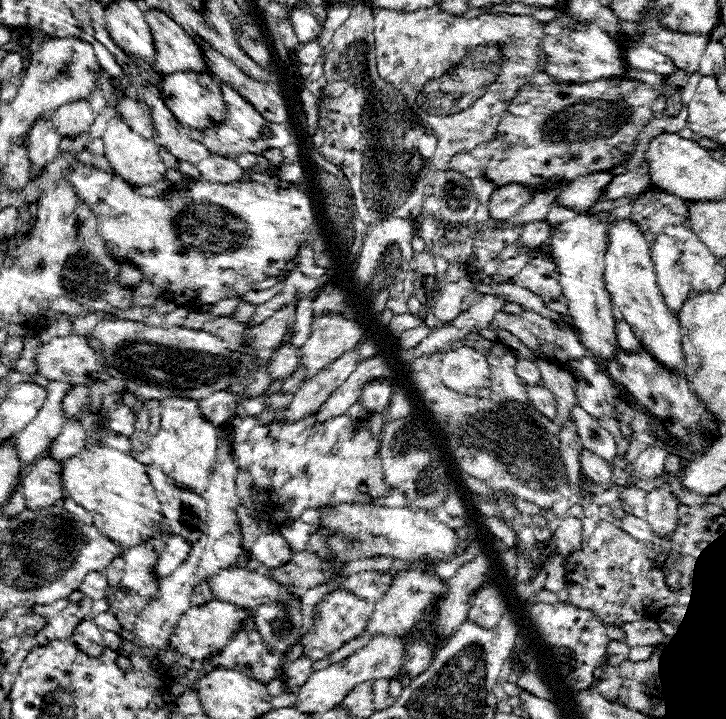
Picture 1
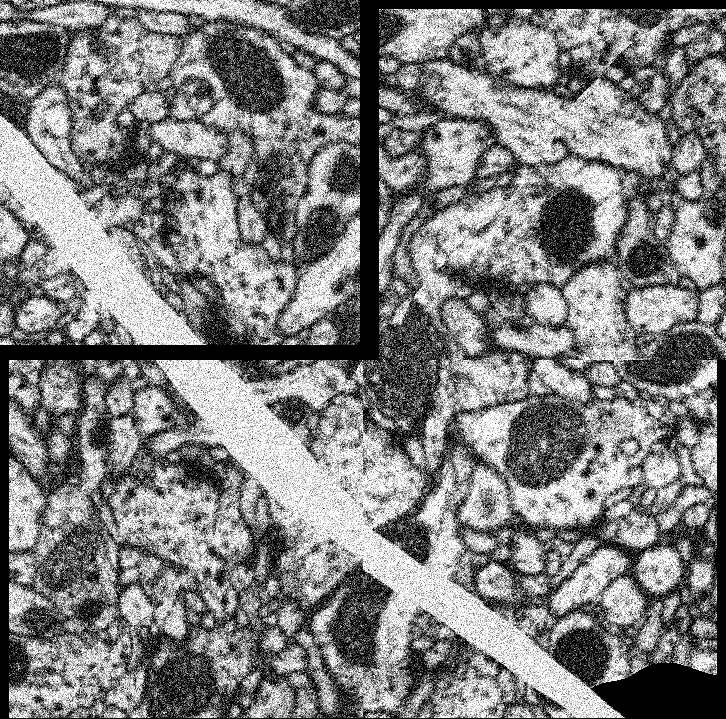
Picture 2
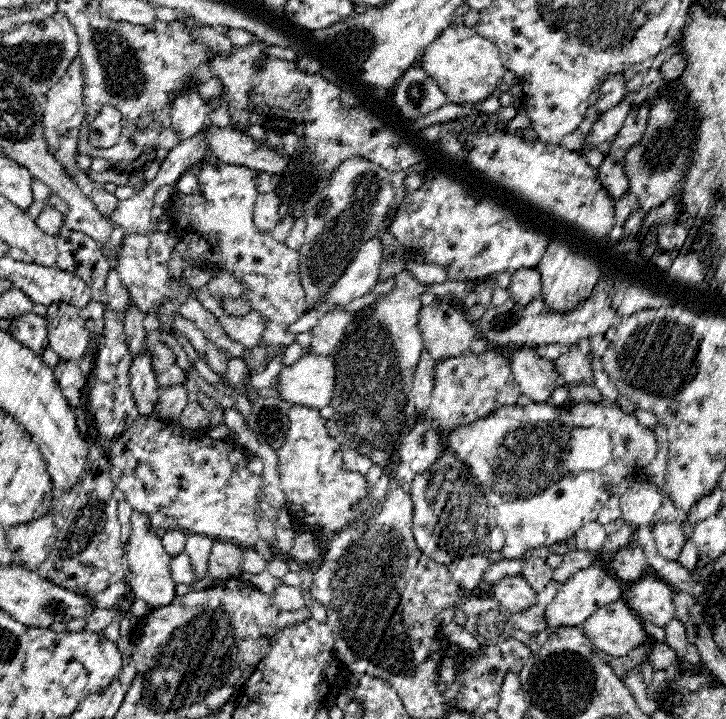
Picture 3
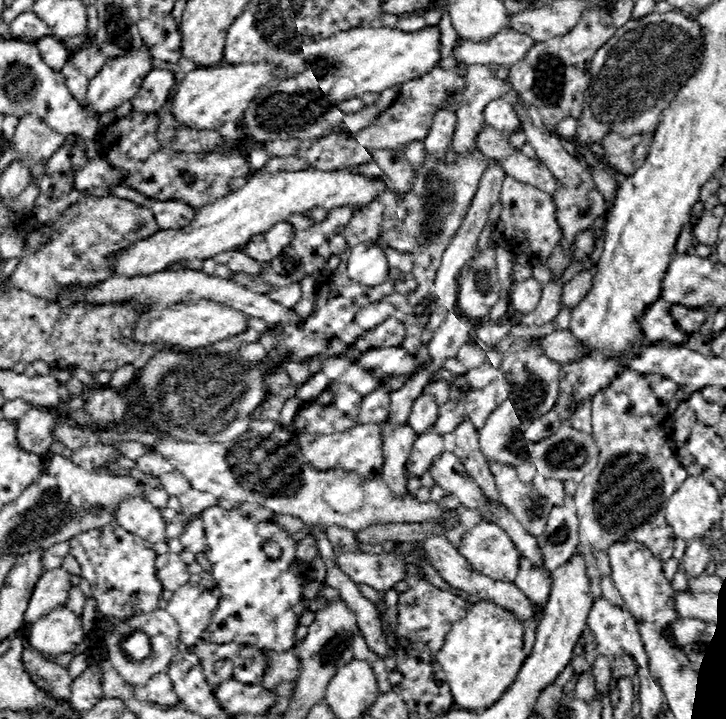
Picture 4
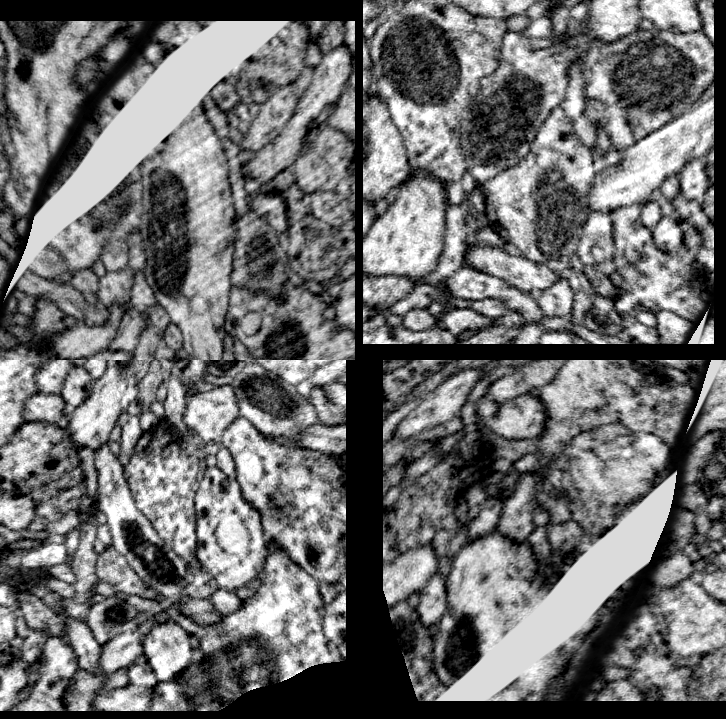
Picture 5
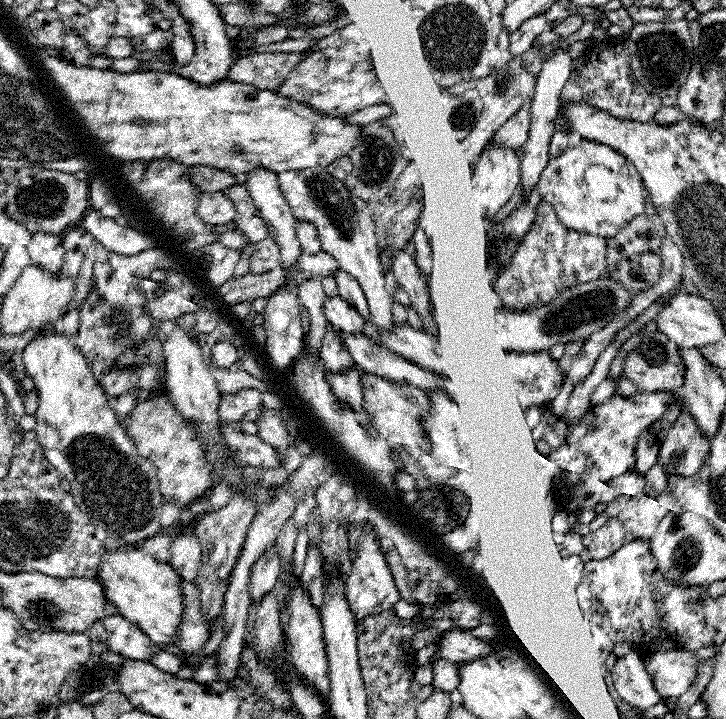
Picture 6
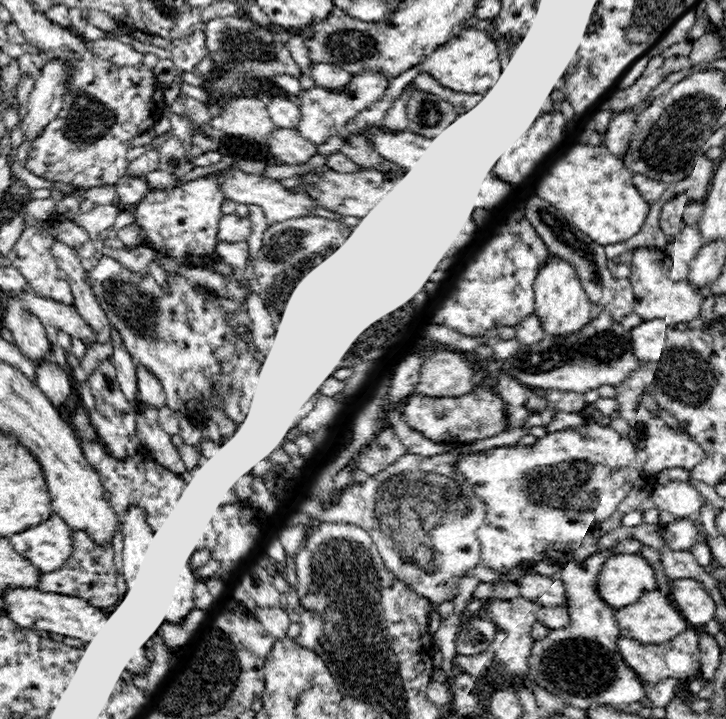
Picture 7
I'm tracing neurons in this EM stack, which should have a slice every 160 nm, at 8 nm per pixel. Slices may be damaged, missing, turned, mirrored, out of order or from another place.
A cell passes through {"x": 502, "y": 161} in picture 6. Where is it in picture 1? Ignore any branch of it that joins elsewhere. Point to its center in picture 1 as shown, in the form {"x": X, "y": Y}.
{"x": 184, "y": 448}

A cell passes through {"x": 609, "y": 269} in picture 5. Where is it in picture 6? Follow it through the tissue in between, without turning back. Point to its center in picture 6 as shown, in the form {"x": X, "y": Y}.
{"x": 233, "y": 406}

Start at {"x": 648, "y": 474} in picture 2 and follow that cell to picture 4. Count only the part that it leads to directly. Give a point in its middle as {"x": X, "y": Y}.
{"x": 193, "y": 605}

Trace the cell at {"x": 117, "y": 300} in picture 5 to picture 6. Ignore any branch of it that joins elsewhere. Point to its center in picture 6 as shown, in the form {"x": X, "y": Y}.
{"x": 248, "y": 220}

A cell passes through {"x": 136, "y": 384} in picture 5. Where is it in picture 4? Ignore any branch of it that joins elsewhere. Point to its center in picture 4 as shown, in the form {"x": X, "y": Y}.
{"x": 523, "y": 388}

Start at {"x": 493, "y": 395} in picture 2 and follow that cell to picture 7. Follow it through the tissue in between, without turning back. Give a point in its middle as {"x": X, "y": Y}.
{"x": 457, "y": 421}

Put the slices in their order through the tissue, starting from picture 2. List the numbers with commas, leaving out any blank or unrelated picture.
2, 3, 7, 1, 4, 6, 5

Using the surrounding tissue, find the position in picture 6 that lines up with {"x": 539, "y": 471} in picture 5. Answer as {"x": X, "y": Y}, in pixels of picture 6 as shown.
{"x": 413, "y": 608}

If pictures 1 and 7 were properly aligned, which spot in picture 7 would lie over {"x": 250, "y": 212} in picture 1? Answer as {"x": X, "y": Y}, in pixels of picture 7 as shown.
{"x": 556, "y": 510}

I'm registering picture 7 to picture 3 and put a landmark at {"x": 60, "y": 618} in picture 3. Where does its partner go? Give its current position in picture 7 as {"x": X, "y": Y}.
{"x": 58, "y": 622}

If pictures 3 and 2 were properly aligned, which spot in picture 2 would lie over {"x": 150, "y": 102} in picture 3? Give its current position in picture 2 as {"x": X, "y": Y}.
{"x": 130, "y": 97}

